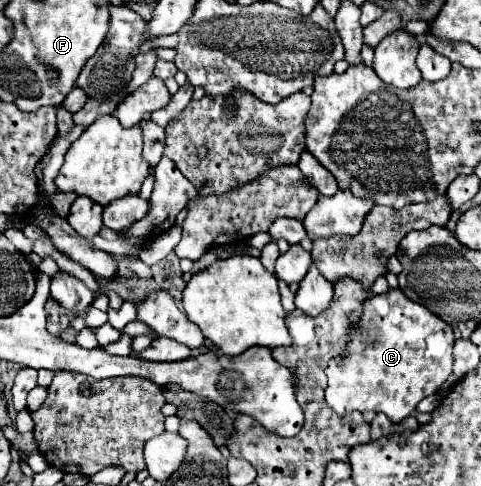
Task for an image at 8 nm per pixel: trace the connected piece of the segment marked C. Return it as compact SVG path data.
M399 288L369 296L361 320L347 336L345 352L329 360L325 400L341 416L353 410L373 410L387 414L393 422L401 422L413 414L425 396L437 394L453 372L453 342L453 328L403 296Z

